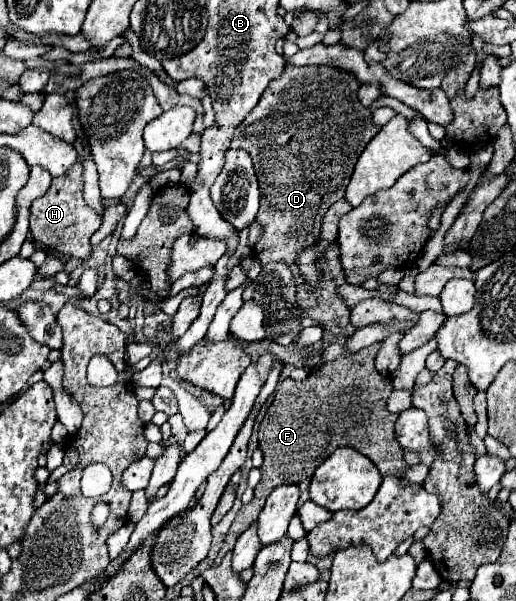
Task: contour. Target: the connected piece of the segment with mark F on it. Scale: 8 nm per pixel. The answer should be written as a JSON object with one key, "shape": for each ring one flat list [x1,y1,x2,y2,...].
{"shape":[[380,343,364,347,332,363,324,363,320,369,310,371,300,383,290,377,278,383,274,399,258,429,258,445,264,453,264,463,260,467,262,479,254,489,254,499,238,511,218,557,232,551,238,535,256,521,274,487,296,485,310,479,322,461,338,447,352,447,364,453,382,475,404,475,408,465,394,439,394,423,398,415,386,409,386,399,394,387,392,379,378,373,374,367,378,349]]}

